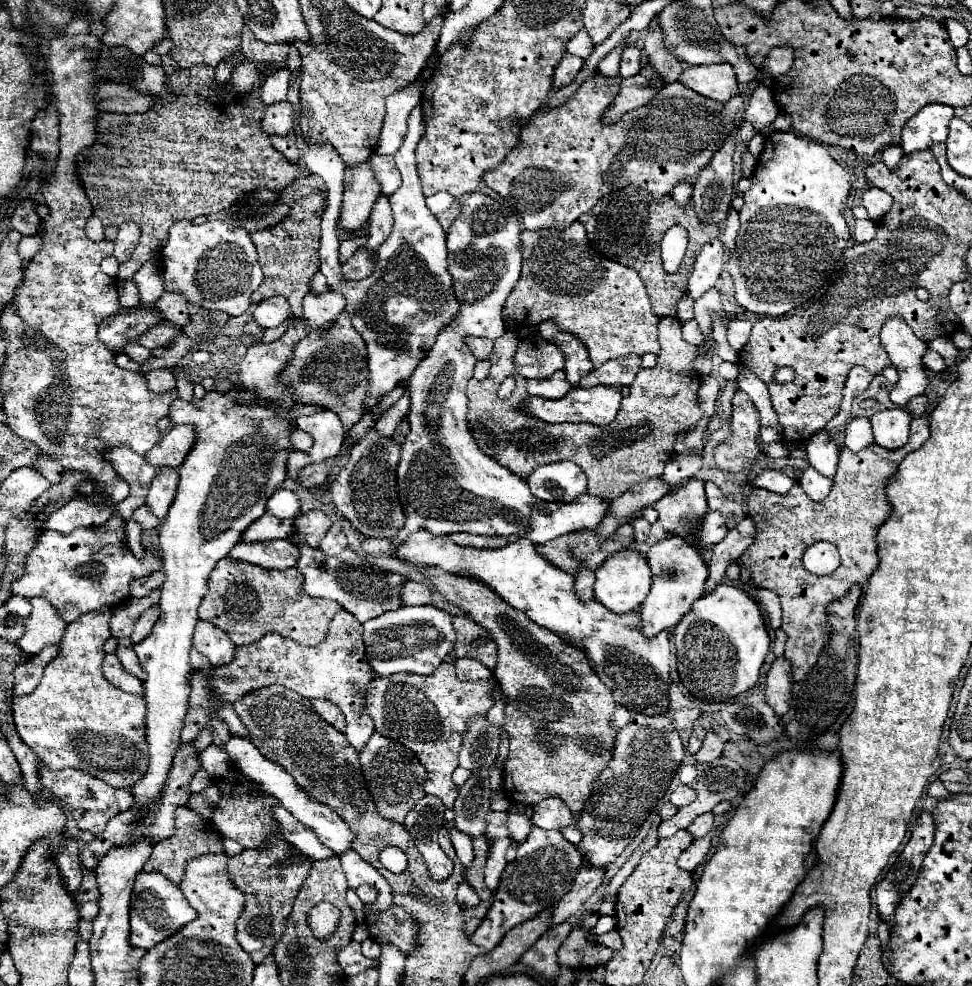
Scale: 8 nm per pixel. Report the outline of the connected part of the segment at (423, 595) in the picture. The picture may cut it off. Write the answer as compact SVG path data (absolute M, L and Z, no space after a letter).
M410 581L402 587L400 603L406 607L410 607L410 605L432 605L432 593L426 585Z

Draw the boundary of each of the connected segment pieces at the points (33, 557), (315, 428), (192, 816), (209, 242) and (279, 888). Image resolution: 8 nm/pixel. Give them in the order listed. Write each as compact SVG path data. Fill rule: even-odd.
M112 517L104 525L104 531L76 529L68 535L44 531L38 545L26 557L24 575L12 583L12 595L48 599L66 623L100 607L122 605L130 597L134 579L150 575L162 567L162 561L150 551L144 559L136 559L132 551L124 547L124 525L124 519Z
M320 411L308 417L298 417L298 427L314 437L314 447L310 449L312 463L326 461L340 453L344 441L344 427L334 411Z
M178 807L174 815L176 815L176 831L170 839L162 839L154 845L154 851L146 863L146 871L162 873L168 881L178 885L184 875L184 865L192 857L198 857L202 853L218 853L218 851L224 851L224 847L222 847L222 835L216 831L216 827L210 821L202 819L198 813L194 813L192 809Z
M176 221L170 227L168 243L160 249L164 289L180 293L188 303L206 311L224 311L232 317L242 315L250 307L250 295L262 283L256 247L250 235L234 223L206 221L194 225Z
M274 831L268 837L266 847L244 849L242 853L230 857L230 861L228 861L228 873L230 873L232 883L246 895L244 911L242 911L240 919L236 921L236 939L256 965L270 955L272 947L276 945L276 941L284 933L286 917L292 911L294 899L300 891L300 885L308 877L308 871L312 865L312 859L308 859L306 855L304 855L306 863L298 863L298 865L288 863L288 855L292 855L290 851L304 855L292 843L288 843L280 831Z

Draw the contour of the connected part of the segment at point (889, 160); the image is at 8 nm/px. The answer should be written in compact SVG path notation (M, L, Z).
M888 147L882 151L882 161L888 165L888 167L898 167L900 159L904 157L904 151L900 147Z

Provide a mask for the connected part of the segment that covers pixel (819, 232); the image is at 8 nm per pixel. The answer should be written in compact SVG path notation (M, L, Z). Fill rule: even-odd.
M774 131L766 137L764 151L752 175L752 187L746 193L744 207L740 211L736 247L728 259L734 297L744 309L766 317L782 317L828 287L836 263L852 239L850 227L844 219L850 187L850 173L830 157L826 145L800 137L794 131ZM788 251L796 251L796 257L790 257Z

